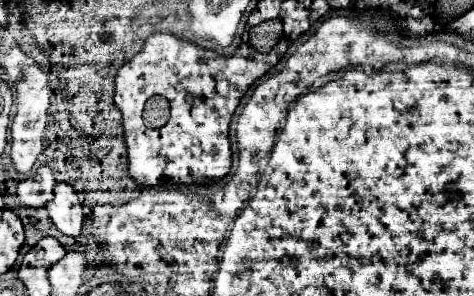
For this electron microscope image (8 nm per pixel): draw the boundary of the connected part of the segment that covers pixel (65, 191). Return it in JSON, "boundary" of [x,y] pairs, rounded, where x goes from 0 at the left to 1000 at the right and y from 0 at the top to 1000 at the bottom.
{"boundary":[[[120,622],[116,628],[116,669],[99,682],[103,736],[120,764],[124,784],[137,797],[167,797],[171,791],[171,750],[175,750],[175,703],[167,682],[167,655],[154,642],[150,622]]]}

